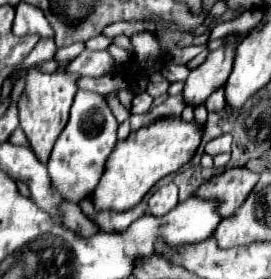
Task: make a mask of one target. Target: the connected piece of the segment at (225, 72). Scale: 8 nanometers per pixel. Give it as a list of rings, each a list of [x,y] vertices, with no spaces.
[[[227,36],[227,46],[209,52],[207,60],[195,70],[191,70],[189,78],[185,80],[183,88],[185,106],[195,108],[203,104],[215,90],[219,90],[227,82],[233,66],[233,56],[235,56],[235,38]]]

